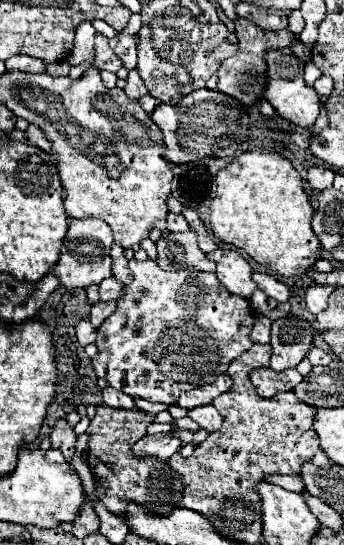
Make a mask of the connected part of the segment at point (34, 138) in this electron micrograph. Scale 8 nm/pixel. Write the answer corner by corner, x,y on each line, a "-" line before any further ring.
28,125
28,129
26,129
26,137
28,137
28,143
38,145
38,147
44,149
46,153
50,153
50,141
48,141
46,135
40,131
40,127
36,127
36,125

